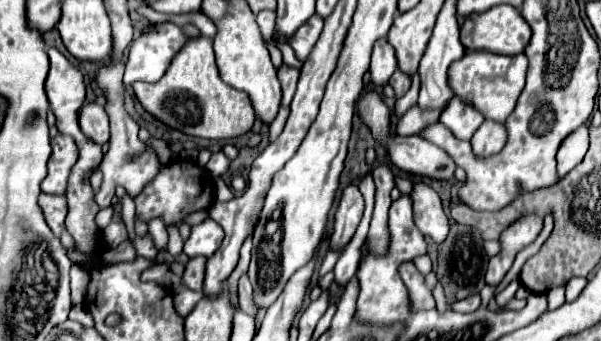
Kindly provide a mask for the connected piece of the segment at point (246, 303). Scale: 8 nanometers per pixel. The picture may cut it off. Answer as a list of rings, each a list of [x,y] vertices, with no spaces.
[[[244,274],[240,280],[238,280],[238,300],[240,300],[240,308],[246,310],[246,314],[250,316],[258,316],[258,306],[254,302],[254,294],[252,294],[252,286],[250,286],[250,280],[248,276]]]

